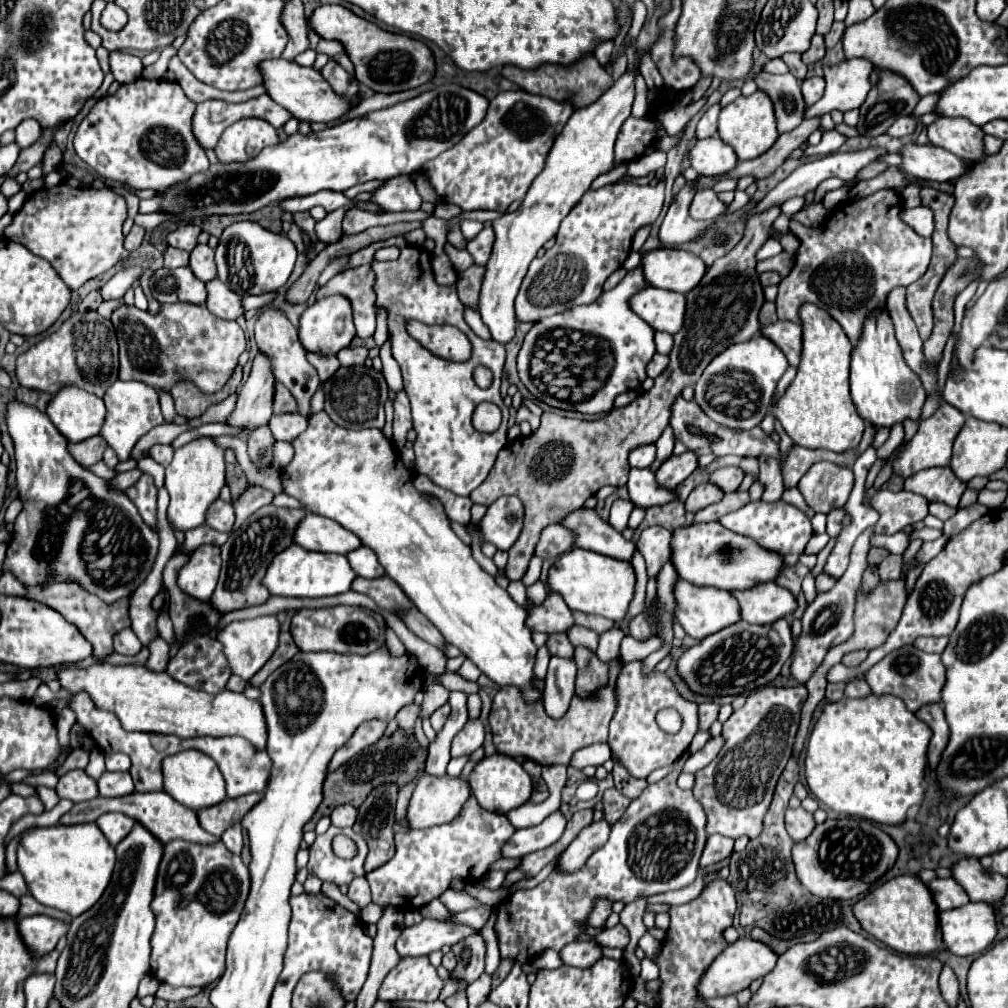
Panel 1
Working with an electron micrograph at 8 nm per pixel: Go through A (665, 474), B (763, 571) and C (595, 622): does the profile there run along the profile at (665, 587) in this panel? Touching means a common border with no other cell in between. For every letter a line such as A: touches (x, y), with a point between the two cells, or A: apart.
A: apart
B: touches (674, 568)
C: apart

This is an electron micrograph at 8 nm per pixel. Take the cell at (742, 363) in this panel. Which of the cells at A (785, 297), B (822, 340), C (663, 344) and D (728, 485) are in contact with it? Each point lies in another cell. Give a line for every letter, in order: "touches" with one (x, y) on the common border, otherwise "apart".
A: apart
B: touches (771, 403)
C: apart
D: apart

